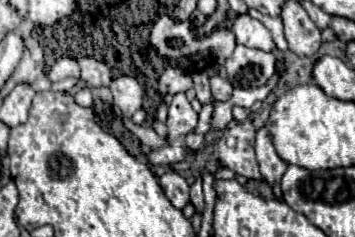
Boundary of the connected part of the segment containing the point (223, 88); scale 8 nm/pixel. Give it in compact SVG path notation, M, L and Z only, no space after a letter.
M210 78L210 86L212 86L212 96L218 102L226 102L232 96L232 86L228 80L224 78Z

